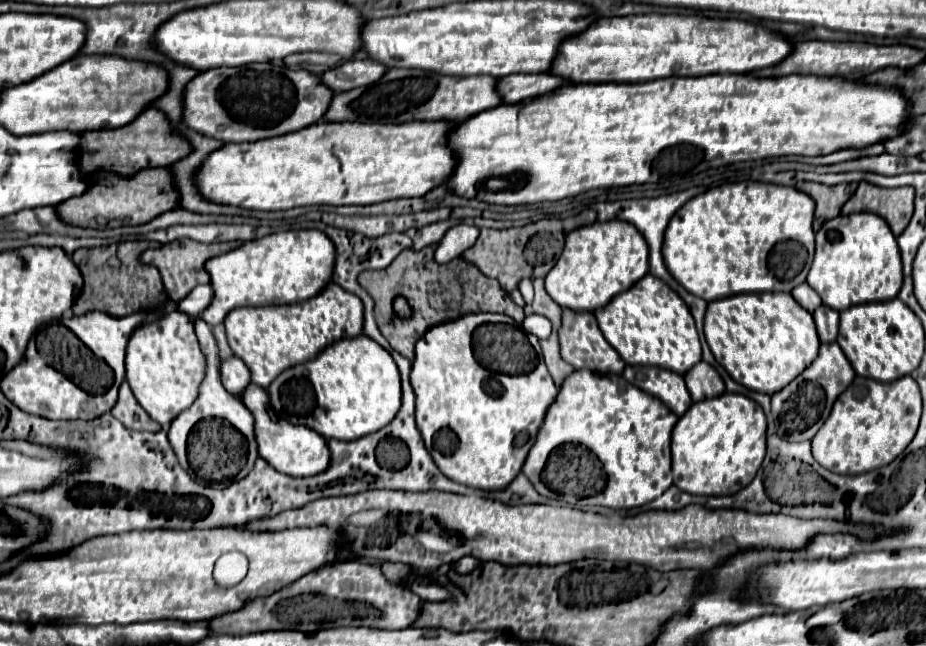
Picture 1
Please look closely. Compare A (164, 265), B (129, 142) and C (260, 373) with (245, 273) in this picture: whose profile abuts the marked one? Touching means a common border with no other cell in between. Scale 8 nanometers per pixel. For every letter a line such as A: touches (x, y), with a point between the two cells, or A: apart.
A: touches (215, 257)
B: apart
C: touches (275, 305)

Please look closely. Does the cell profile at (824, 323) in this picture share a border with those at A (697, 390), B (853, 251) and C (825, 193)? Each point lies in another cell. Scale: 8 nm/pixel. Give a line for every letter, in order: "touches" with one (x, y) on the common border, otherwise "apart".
A: apart
B: touches (831, 307)
C: apart

